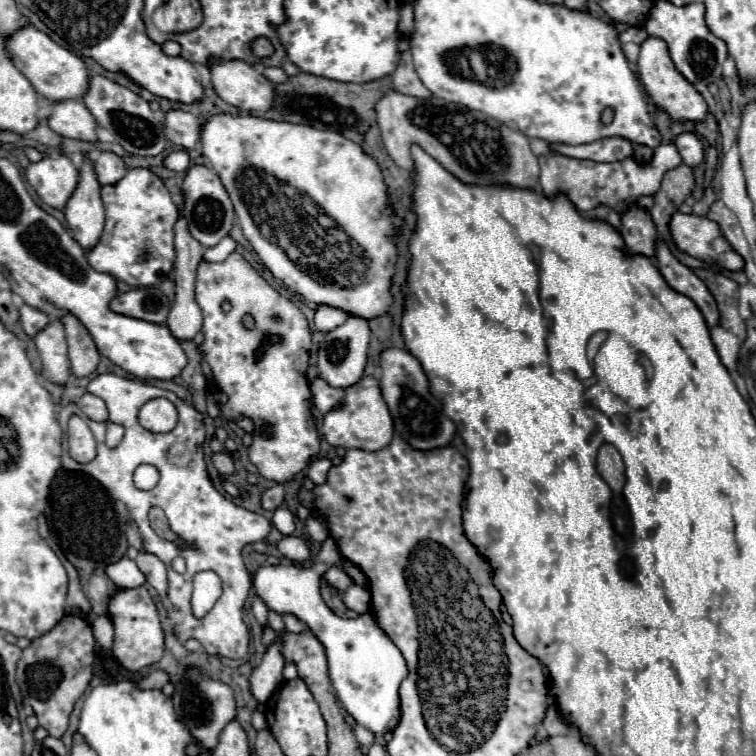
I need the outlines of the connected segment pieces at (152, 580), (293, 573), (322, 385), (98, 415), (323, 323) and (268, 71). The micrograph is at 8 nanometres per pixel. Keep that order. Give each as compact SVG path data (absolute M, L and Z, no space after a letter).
M139 552L139 556L137 556L137 566L139 566L139 570L145 574L147 584L157 590L159 598L161 598L161 600L167 600L169 582L167 582L167 568L163 566L163 562L159 562L159 558L155 558L155 556L147 554L147 552Z
M329 536L323 542L321 552L317 554L313 568L297 568L297 566L263 566L255 572L253 584L257 596L267 604L269 610L283 614L293 614L317 636L323 644L327 662L329 662L329 678L333 682L335 694L343 708L357 720L359 726L369 728L375 734L385 734L399 724L399 684L407 678L407 666L399 648L383 634L379 624L375 622L373 610L369 608L355 620L339 618L325 606L319 594L319 576L329 570L329 566L337 565L342 559L337 542Z
M317 378L311 386L313 392L313 402L317 406L319 412L331 412L333 408L341 408L343 406L343 398L345 398L345 390L343 388L333 388L329 386L325 380Z
M85 392L85 394L79 398L77 406L79 406L79 408L83 410L83 414L85 414L87 418L91 418L91 420L97 420L97 422L107 422L107 420L109 420L109 412L107 412L105 402L103 402L99 396L91 394L91 392Z
M319 306L315 310L315 326L321 332L331 332L333 328L341 326L347 320L347 314L343 310L335 310L331 306Z
M265 68L265 76L267 76L273 84L285 84L285 82L289 82L289 76L285 74L283 68Z

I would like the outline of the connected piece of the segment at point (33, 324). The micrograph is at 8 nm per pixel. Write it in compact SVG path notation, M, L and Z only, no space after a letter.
M23 304L19 308L19 322L21 322L27 336L35 336L39 330L43 330L43 326L47 326L49 320L51 318L45 312L41 312L41 310L33 308L33 306Z

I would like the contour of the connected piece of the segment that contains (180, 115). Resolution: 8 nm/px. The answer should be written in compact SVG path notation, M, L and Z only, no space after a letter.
M171 110L165 114L163 124L165 124L165 134L173 144L183 146L185 150L193 150L199 144L205 118L181 110Z

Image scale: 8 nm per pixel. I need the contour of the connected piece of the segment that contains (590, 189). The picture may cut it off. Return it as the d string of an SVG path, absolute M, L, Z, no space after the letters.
M661 144L653 150L653 162L639 164L633 158L625 158L619 162L591 162L591 160L575 160L563 154L543 154L539 156L541 166L541 192L547 198L567 196L579 212L589 212L601 204L613 208L619 214L625 214L631 204L635 204L641 196L651 196L659 190L659 182L663 174L681 164L679 152L673 144Z

